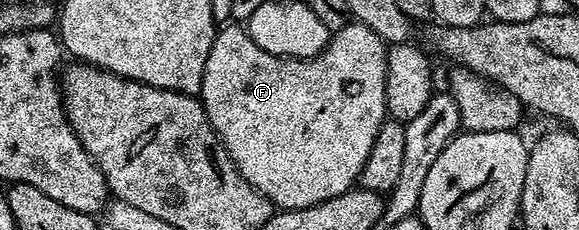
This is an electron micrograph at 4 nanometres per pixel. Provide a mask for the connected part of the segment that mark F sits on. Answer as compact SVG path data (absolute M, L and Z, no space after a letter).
M229 23L224 27L218 28L217 37L213 40L211 51L207 55L207 67L203 71L203 83L201 84L201 91L199 100L207 119L211 123L211 127L216 131L218 139L221 140L221 146L229 152L229 157L235 163L235 167L241 173L243 179L247 179L247 183L251 183L251 187L255 187L259 192L269 200L269 204L276 207L278 210L284 211L287 209L302 209L303 207L311 207L323 203L327 199L335 199L339 195L343 195L348 189L354 188L358 184L361 172L363 171L363 163L367 163L367 155L371 155L371 146L375 143L375 135L379 135L379 127L387 120L385 111L385 100L387 99L387 43L379 35L375 35L375 31L371 31L371 27L360 23L350 23L344 25L342 29L336 30L329 40L329 45L316 57L312 59L294 59L291 57L276 57L267 51L263 51L263 47L259 47L259 43L255 43L255 39L251 39L251 35L240 24Z

